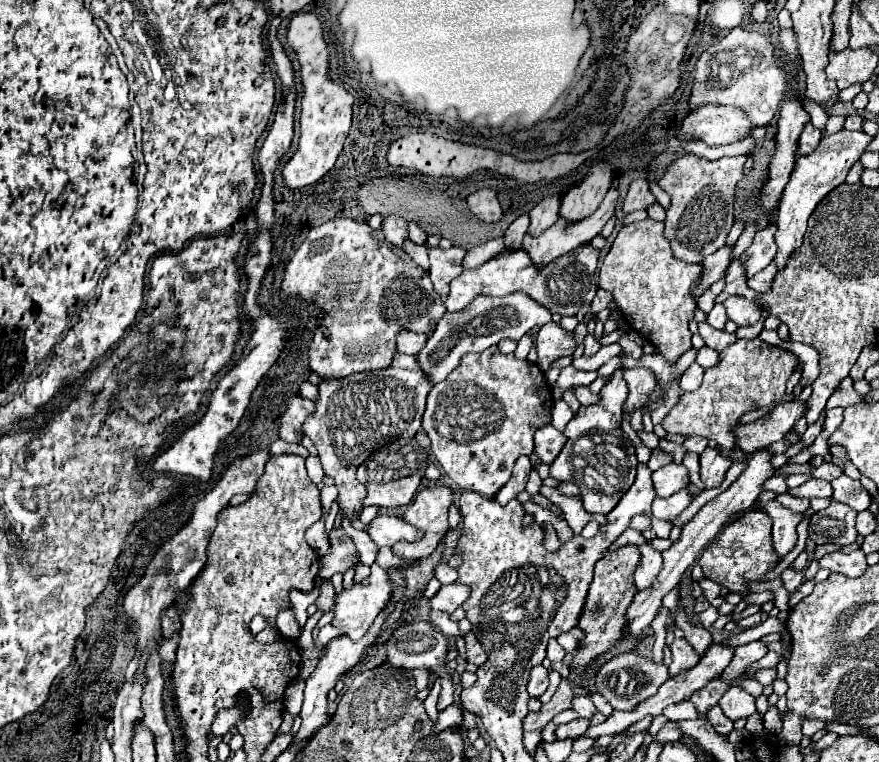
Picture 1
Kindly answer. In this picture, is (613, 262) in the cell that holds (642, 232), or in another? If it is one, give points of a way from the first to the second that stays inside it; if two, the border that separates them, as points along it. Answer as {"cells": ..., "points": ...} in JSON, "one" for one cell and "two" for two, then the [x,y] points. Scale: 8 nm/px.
{"cells":"one","points":[[627,250]]}

